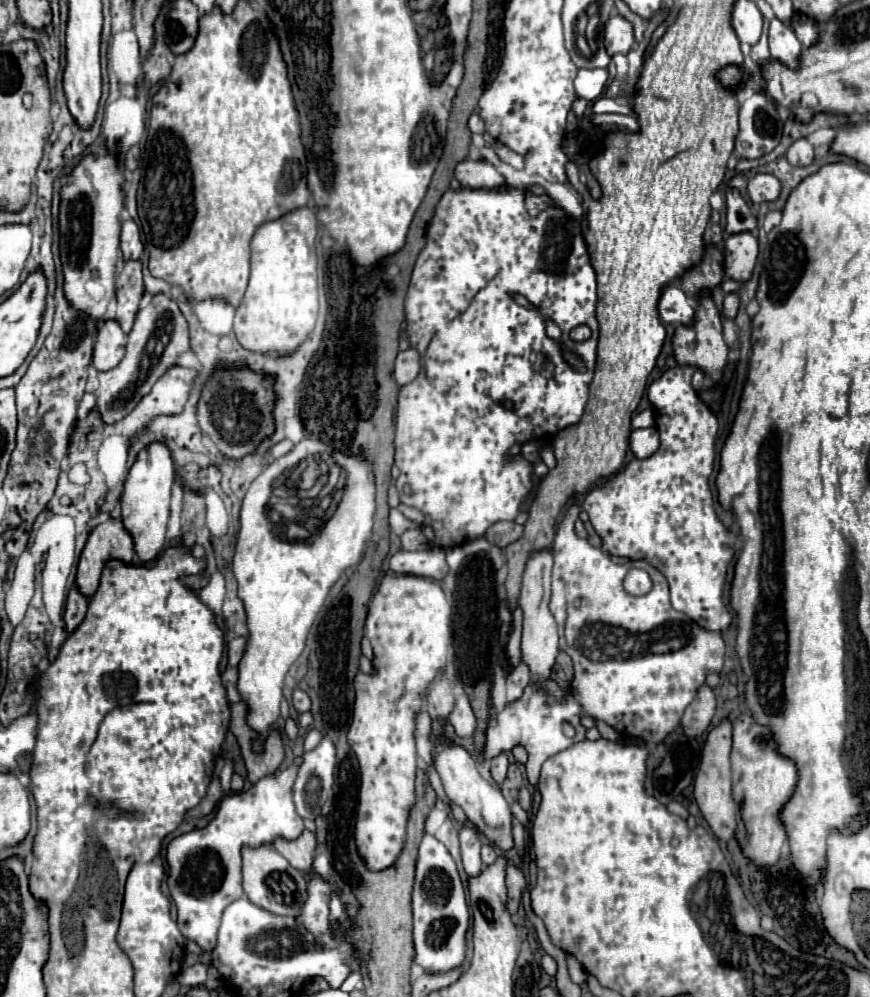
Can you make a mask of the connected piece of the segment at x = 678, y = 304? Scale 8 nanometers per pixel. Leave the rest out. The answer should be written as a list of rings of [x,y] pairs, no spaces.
[[[667,284],[661,290],[657,310],[659,318],[669,324],[689,324],[693,320],[693,306],[687,302],[685,292],[677,284]]]

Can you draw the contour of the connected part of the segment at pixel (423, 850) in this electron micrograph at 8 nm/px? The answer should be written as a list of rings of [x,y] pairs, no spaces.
[[[425,834],[419,846],[419,860],[417,860],[417,874],[415,874],[415,890],[413,890],[413,944],[415,944],[415,964],[419,964],[429,974],[443,974],[463,964],[465,950],[467,950],[467,936],[469,930],[469,908],[465,902],[463,884],[455,866],[455,860],[447,852],[447,848],[433,836]]]

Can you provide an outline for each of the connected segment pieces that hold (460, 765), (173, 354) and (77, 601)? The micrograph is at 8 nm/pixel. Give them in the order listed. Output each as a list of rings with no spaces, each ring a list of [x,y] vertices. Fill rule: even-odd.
[[[431,736],[431,744],[433,744],[433,758],[435,758],[435,770],[443,780],[445,792],[449,796],[449,800],[457,806],[463,808],[463,812],[467,814],[467,820],[499,850],[507,852],[513,848],[513,832],[511,832],[511,808],[507,804],[507,800],[503,798],[499,788],[493,788],[479,772],[475,766],[475,760],[471,758],[471,754],[461,748],[459,744],[447,746],[439,736]]]
[[[157,294],[151,298],[151,304],[143,310],[139,310],[133,330],[129,332],[127,340],[127,352],[123,360],[107,372],[97,372],[99,388],[95,394],[95,410],[101,414],[101,420],[105,424],[115,424],[123,420],[143,396],[149,394],[153,384],[177,364],[177,358],[183,352],[191,352],[189,346],[189,332],[187,322],[177,306],[167,294]]]
[[[75,586],[75,588],[71,588],[71,592],[67,596],[65,614],[63,614],[63,622],[65,622],[67,634],[71,634],[83,622],[85,612],[87,612],[87,598],[83,594],[79,594],[79,590]]]

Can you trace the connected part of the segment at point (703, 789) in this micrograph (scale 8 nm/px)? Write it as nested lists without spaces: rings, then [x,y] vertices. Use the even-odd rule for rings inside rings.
[[[725,718],[721,720],[709,734],[705,740],[705,748],[703,748],[703,758],[701,758],[701,766],[699,772],[695,776],[695,802],[703,814],[703,818],[707,820],[709,828],[713,830],[713,834],[727,842],[729,838],[733,838],[735,828],[737,828],[737,804],[733,802],[731,796],[731,764],[729,764],[729,752],[731,752],[731,722]]]

